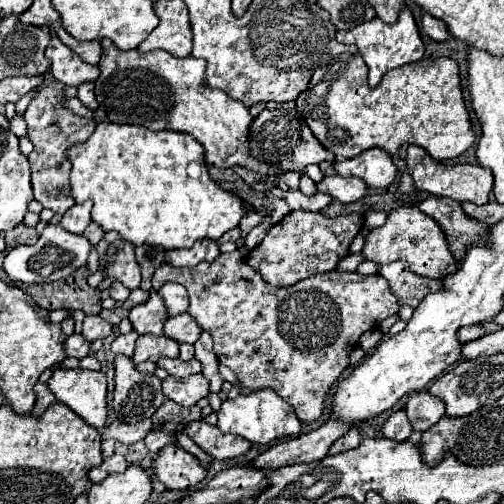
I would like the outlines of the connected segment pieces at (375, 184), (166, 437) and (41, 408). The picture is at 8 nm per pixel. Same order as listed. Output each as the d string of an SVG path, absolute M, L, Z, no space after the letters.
M378 147L364 151L354 159L338 161L334 163L334 169L338 175L344 175L344 177L346 175L362 177L370 189L388 187L398 173L398 169L392 163L392 157Z
M150 431L150 433L146 435L144 443L146 443L146 447L150 449L150 453L158 453L160 449L164 449L166 445L172 445L172 443L178 445L176 435L172 435L172 433L162 433L162 431Z
M38 383L34 387L34 391L36 391L36 405L32 409L32 415L42 415L56 399L54 399L54 393L50 391L50 387L46 383Z

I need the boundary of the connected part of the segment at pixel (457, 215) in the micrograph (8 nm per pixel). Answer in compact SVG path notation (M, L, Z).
M430 195L428 199L420 201L418 207L444 229L450 249L458 261L462 261L470 243L478 243L488 235L488 225L482 225L480 221L468 217L462 211L460 203L450 197Z

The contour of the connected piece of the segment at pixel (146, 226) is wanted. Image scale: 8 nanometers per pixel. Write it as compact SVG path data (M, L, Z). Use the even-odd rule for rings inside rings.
M98 123L96 131L88 137L88 141L74 145L68 157L72 163L70 187L76 203L92 199L94 201L92 221L102 225L102 229L106 231L118 231L132 245L158 245L164 247L166 251L190 249L198 239L204 237L214 241L220 239L228 229L236 227L248 211L234 193L224 191L218 183L210 179L208 181L190 179L186 175L187 167L187 173L192 178L210 177L202 145L186 133L148 131L146 127L136 127L136 125Z

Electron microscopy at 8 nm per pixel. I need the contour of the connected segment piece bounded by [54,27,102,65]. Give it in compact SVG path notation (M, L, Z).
M54 27L54 33L60 37L60 41L62 41L64 45L68 45L74 53L78 53L84 63L98 65L100 55L102 55L102 47L100 47L98 41L78 41L78 39L70 37L62 27Z

